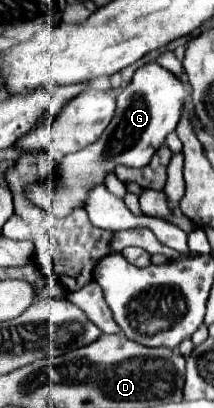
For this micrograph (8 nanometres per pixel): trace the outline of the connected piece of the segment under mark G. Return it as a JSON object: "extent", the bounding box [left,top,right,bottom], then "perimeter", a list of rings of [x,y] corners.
{"extent":[27,62,189,218],"perimeter":[[[147,62],[137,68],[133,80],[117,94],[115,116],[101,138],[79,152],[63,156],[59,160],[59,176],[45,184],[31,184],[27,188],[27,198],[57,218],[67,216],[77,206],[85,206],[89,188],[103,182],[103,176],[117,164],[143,168],[151,160],[153,152],[165,142],[165,136],[177,128],[187,96],[189,84],[175,74],[169,74],[169,70],[157,62]]]}

